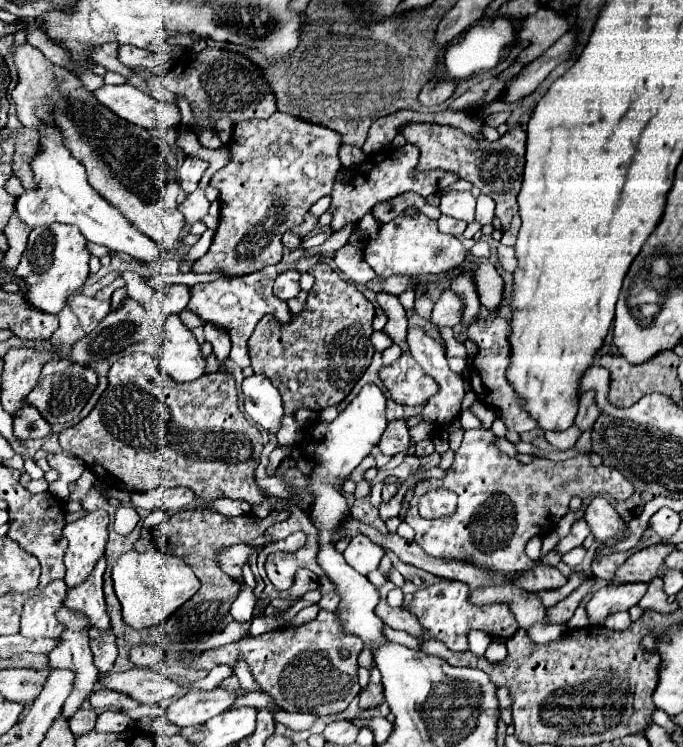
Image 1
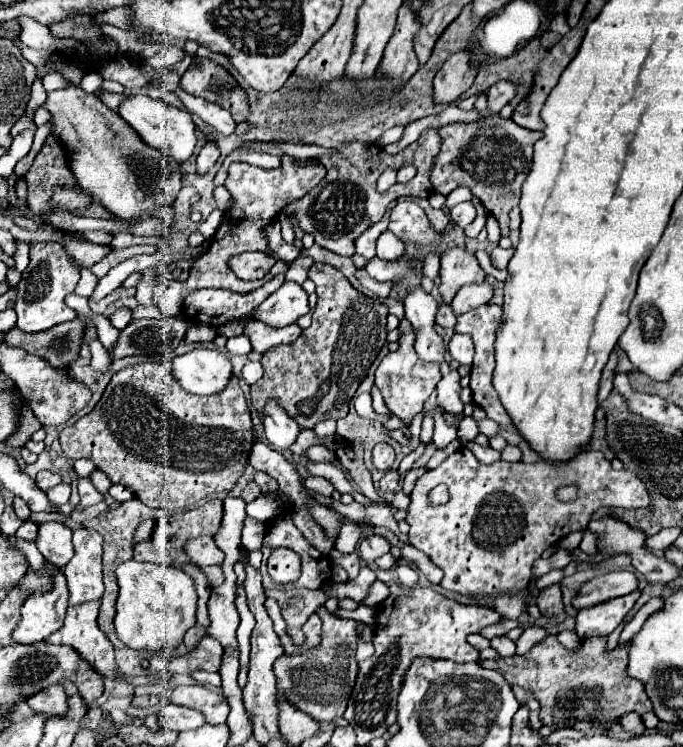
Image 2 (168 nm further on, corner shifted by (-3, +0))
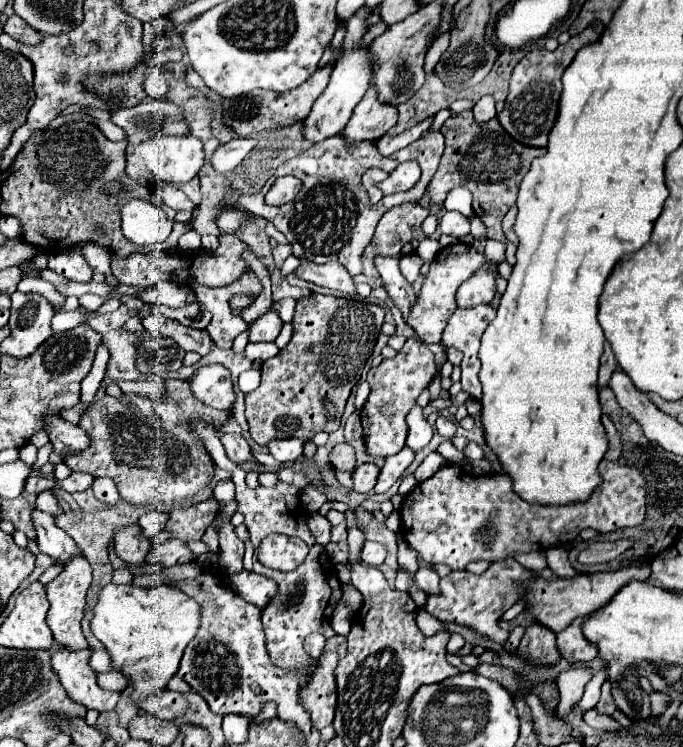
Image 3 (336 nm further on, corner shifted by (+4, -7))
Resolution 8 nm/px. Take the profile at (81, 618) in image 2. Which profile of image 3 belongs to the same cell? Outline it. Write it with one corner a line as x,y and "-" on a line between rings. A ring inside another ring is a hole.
90,648
80,652
56,652
52,650
52,670
58,674
62,688
68,698
76,704
82,704
88,710
110,712
120,692
102,690
96,682
96,672
88,664

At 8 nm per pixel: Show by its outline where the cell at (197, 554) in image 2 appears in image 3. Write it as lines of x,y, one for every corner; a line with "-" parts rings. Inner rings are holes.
170,538
170,540
162,542
162,544
154,544
152,550
146,556
146,562
164,564
166,568
176,566
176,564
188,564
190,560
192,560
190,550
186,548
184,542
180,542
176,538

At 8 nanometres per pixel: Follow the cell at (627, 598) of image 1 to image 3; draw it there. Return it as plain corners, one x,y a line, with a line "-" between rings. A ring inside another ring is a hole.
576,618
564,632
556,636
556,648
562,658
566,658
570,664
586,664
596,658
596,648
584,640
582,634
582,622
584,618

